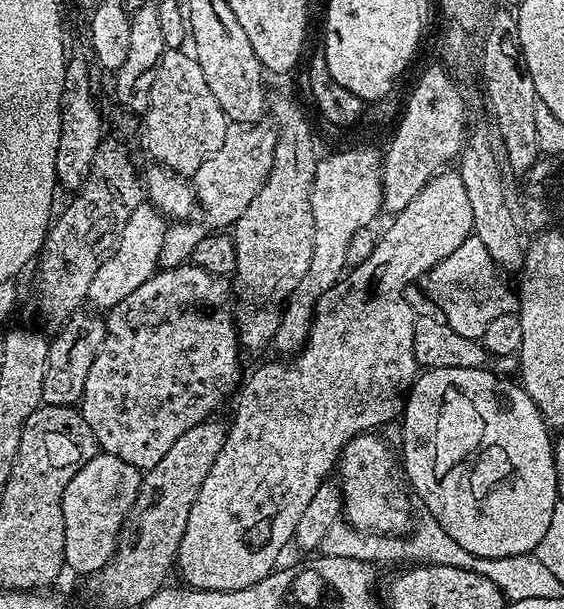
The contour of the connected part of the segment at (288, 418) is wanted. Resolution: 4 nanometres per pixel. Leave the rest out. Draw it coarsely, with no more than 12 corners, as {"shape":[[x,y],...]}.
{"shape":[[441,170],[238,391],[178,575],[277,570],[418,374],[408,286],[471,237]]}

